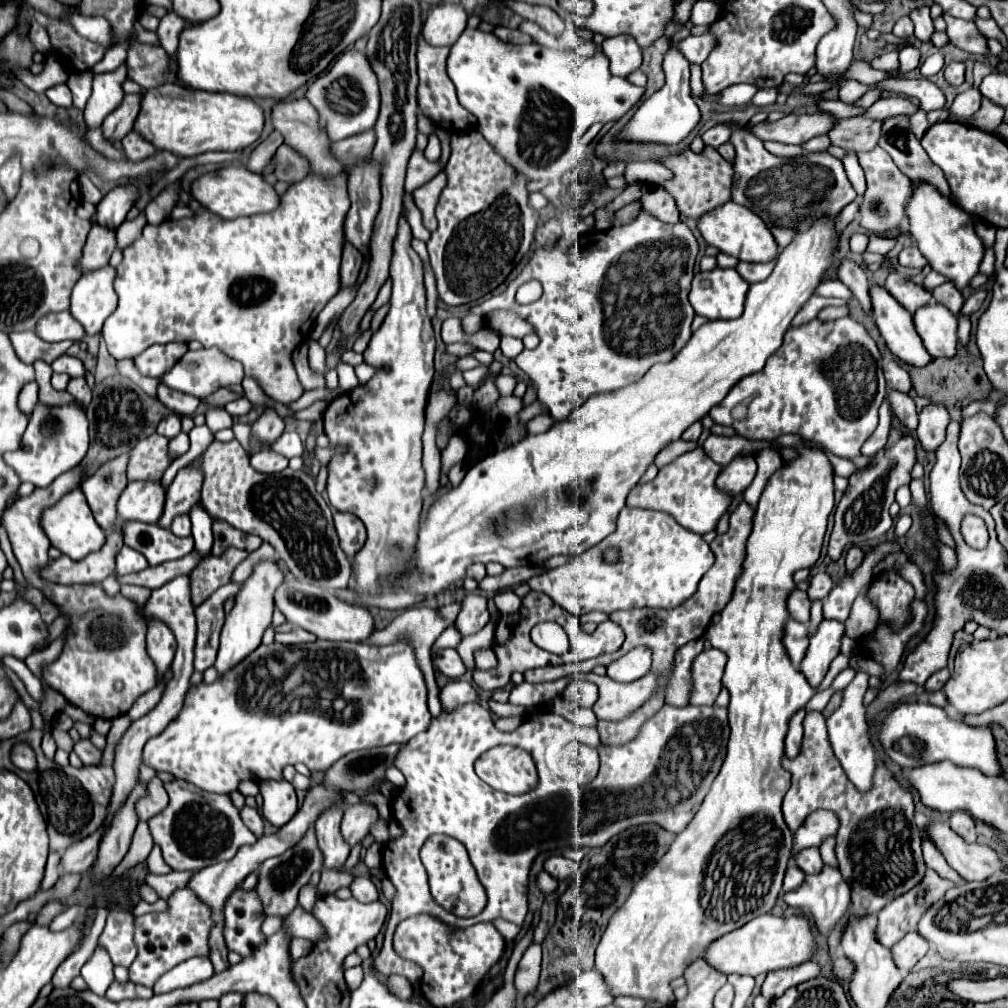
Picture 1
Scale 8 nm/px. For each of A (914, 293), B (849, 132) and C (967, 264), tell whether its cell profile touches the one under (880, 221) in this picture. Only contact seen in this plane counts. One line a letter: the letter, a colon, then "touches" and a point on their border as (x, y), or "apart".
A: apart
B: touches (868, 150)
C: touches (908, 199)

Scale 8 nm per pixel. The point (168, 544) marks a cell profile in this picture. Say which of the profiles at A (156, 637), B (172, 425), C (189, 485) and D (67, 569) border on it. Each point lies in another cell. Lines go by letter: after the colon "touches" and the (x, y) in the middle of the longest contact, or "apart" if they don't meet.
A: apart
B: apart
C: touches (162, 527)
D: touches (121, 533)

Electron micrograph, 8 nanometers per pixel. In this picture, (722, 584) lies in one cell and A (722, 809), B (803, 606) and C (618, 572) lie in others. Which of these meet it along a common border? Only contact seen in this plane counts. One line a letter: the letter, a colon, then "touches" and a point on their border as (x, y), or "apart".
A: touches (743, 562)
B: apart
C: touches (682, 601)

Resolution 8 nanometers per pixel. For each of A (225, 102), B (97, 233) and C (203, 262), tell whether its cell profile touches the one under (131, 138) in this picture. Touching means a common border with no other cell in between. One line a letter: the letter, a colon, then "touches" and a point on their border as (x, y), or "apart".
A: touches (145, 138)
B: apart
C: apart

